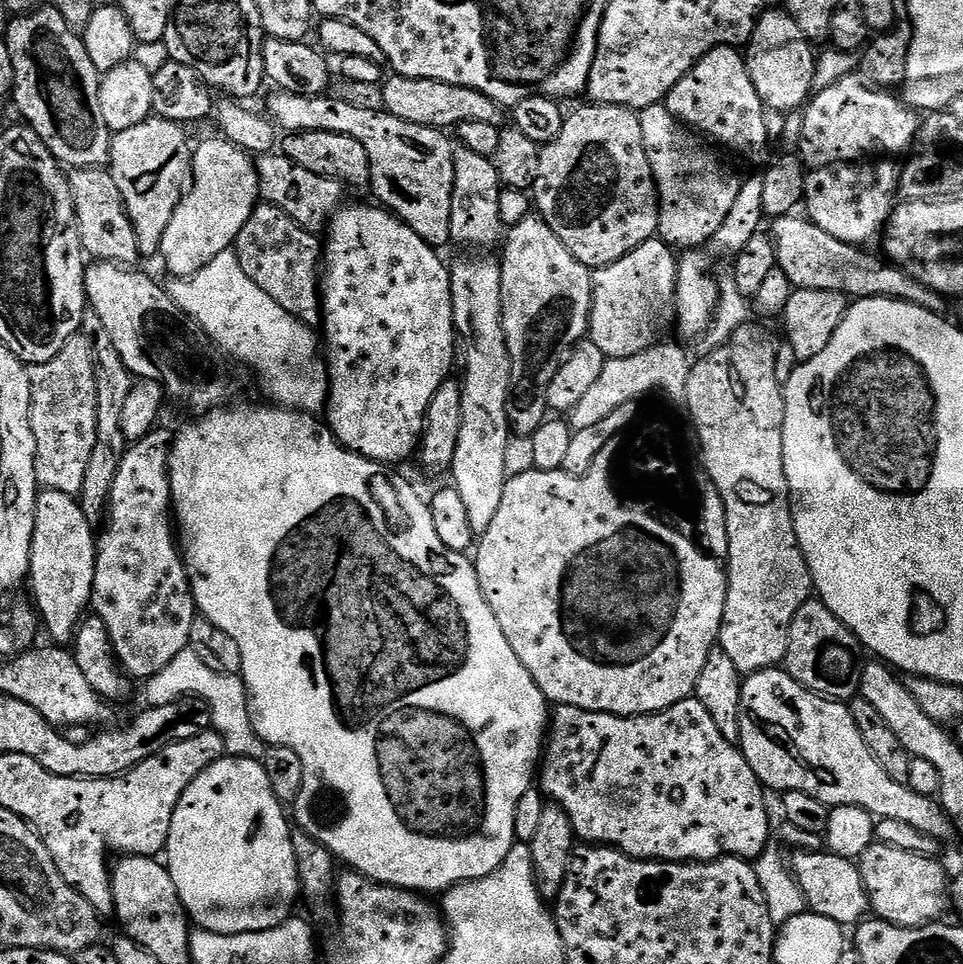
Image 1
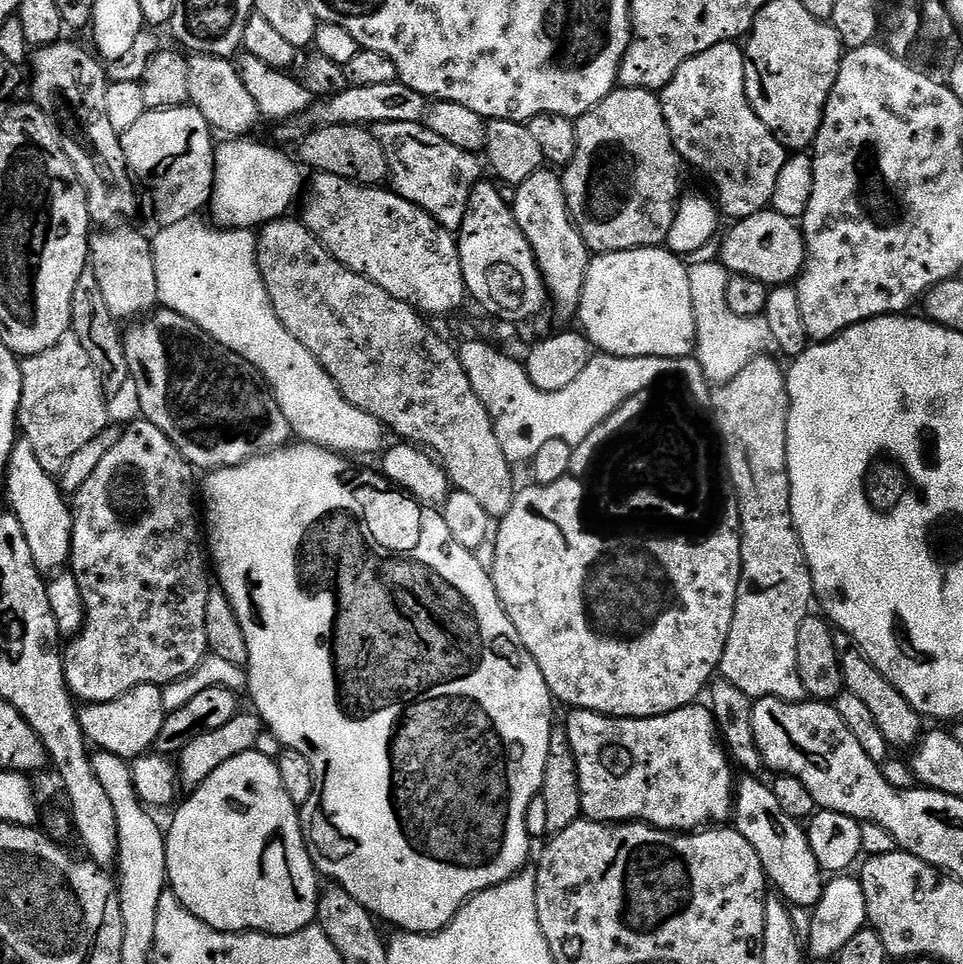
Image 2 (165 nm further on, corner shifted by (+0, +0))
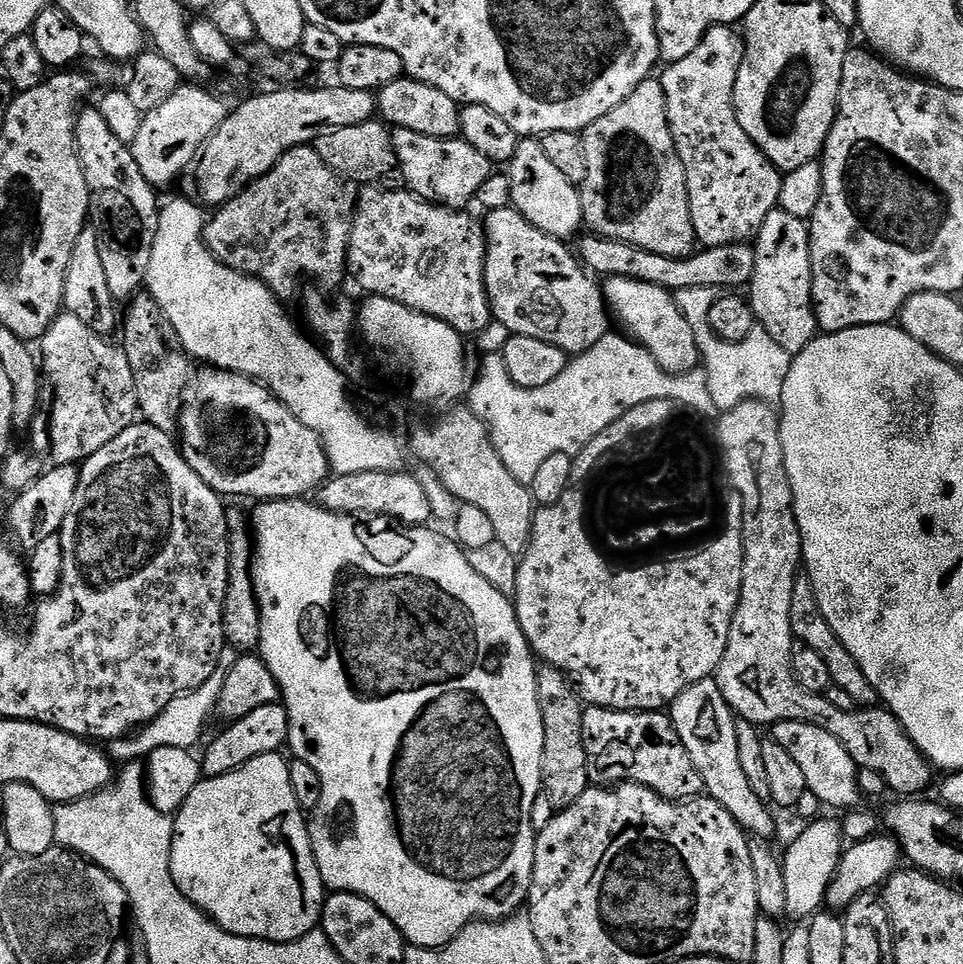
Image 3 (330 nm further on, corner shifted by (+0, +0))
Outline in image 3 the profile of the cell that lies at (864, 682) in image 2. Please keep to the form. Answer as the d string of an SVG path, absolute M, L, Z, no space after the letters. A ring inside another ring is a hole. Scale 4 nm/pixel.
M804 574L797 576L794 582L794 594L790 597L790 626L793 637L799 643L810 646L810 650L815 650L822 658L822 662L826 662L832 683L838 690L850 694L850 698L854 698L854 702L860 708L877 707L878 697L874 686L870 686L870 682L866 678L866 674L862 674L858 662L854 662L854 658L846 650L846 646L842 646L838 634L834 634L830 622L826 622L826 618L818 606L818 598L814 594L812 583Z

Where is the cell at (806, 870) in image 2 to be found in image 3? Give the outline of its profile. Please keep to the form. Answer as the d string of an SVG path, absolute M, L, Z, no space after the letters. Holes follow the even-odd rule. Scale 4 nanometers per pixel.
M715 679L694 682L670 706L670 715L674 730L678 730L678 738L682 738L682 746L686 746L686 754L690 754L690 762L694 762L694 770L704 783L704 792L718 801L735 818L740 827L752 836L771 837L772 816L768 813L769 805L754 794L750 782L746 782L746 773L742 771L742 761L738 759L738 734L736 733L735 712L722 698L722 690Z

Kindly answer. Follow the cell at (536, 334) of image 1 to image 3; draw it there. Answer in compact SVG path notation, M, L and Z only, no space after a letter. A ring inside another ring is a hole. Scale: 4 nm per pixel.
M524 138L517 143L516 153L507 161L508 180L506 176L506 196L510 199L511 207L521 212L538 230L550 234L555 240L565 242L579 237L584 224L582 202L577 185L571 184L563 174L555 169L550 158L542 150L540 140Z

